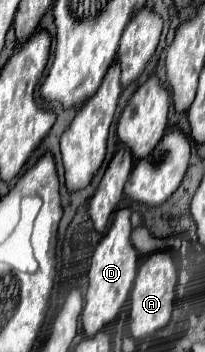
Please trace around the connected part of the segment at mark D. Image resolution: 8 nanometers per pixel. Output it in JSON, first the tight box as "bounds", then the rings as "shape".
{"bounds":[82,210,138,336],"shape":[[[118,210],[114,216],[114,222],[110,226],[110,230],[106,232],[106,236],[100,240],[100,244],[96,246],[94,254],[92,254],[92,262],[90,262],[90,272],[88,272],[88,292],[86,292],[86,302],[84,302],[84,310],[82,310],[82,326],[86,336],[94,336],[96,332],[102,330],[102,326],[110,324],[120,308],[124,306],[124,302],[128,300],[128,294],[134,286],[134,278],[136,278],[136,270],[138,270],[138,252],[130,242],[130,210]]]}

